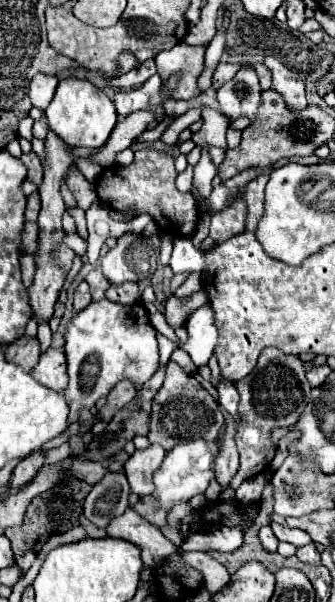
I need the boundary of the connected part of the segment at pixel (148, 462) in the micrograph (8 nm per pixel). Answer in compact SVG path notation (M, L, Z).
M150 444L146 450L136 450L128 458L124 468L132 492L136 492L138 496L148 496L154 490L152 472L158 470L164 460L164 454L166 450L160 444Z

